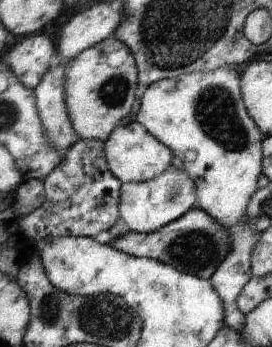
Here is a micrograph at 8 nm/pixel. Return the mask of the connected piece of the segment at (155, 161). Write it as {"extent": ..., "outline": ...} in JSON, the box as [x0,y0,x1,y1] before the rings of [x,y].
{"extent":[104,119,174,183],"outline":[[[136,119],[125,126],[118,126],[104,143],[104,154],[111,173],[122,181],[141,183],[153,179],[171,166],[174,153],[155,139]]]}

